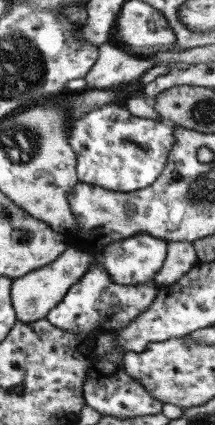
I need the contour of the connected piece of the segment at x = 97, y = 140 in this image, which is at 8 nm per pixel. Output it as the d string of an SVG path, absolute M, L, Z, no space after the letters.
M119 102L72 117L68 143L77 155L78 182L107 190L131 192L150 187L165 169L170 150L176 143L174 124L133 116Z

